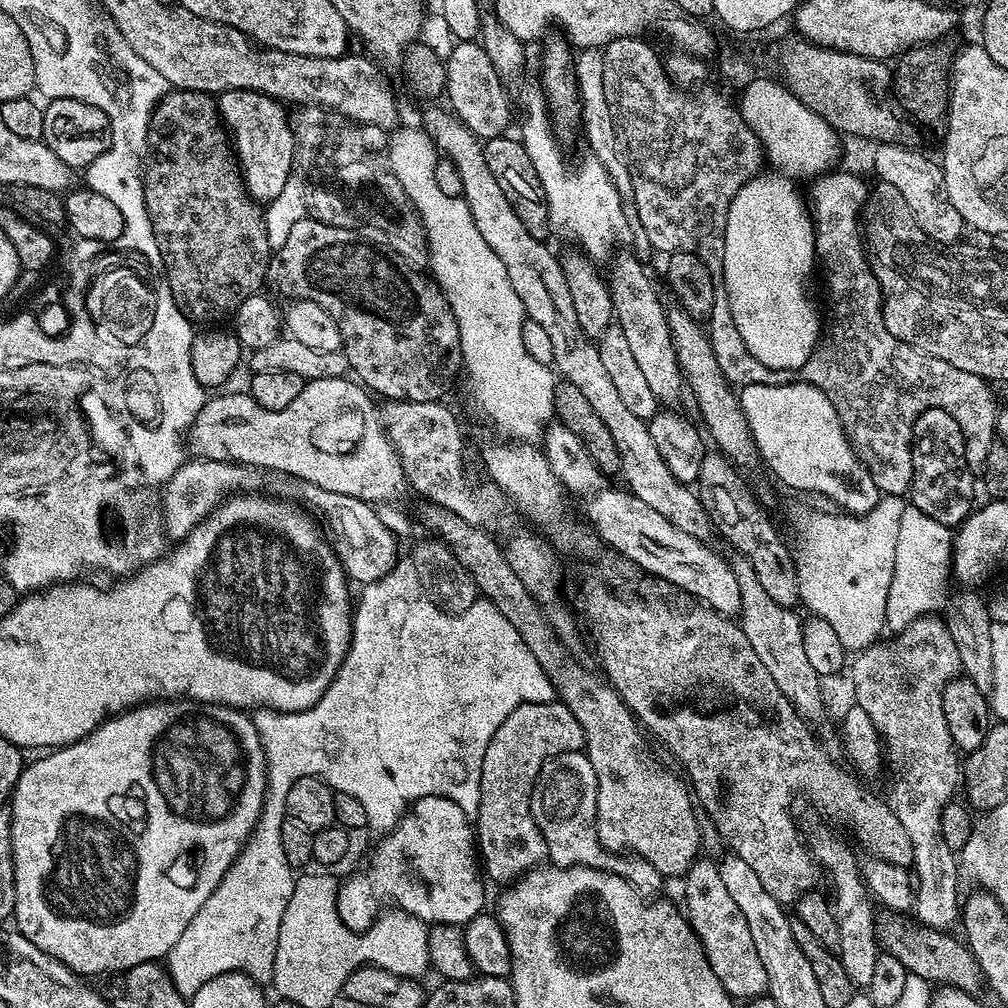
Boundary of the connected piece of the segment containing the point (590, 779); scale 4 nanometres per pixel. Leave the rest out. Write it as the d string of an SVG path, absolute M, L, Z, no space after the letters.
M583 751L563 752L557 756L552 756L540 767L540 772L536 775L536 783L532 786L530 797L530 807L532 817L536 820L536 825L540 827L540 832L544 835L547 859L557 868L603 868L606 872L612 872L615 876L623 876L641 897L648 898L652 892L652 879L657 879L657 872L650 862L639 858L629 858L624 854L609 854L600 844L600 839L596 836L596 775L594 766L590 766L588 757Z

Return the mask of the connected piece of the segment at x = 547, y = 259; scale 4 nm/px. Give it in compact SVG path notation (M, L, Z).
M428 108L424 112L422 127L436 144L436 151L445 160L450 160L458 170L458 178L462 178L464 201L470 206L470 212L478 226L486 244L502 258L502 266L506 266L506 274L510 284L514 286L514 294L522 298L525 317L532 320L544 331L548 344L552 347L552 360L555 371L567 383L578 386L583 396L594 406L598 418L606 422L606 430L614 438L614 446L618 446L620 455L619 475L624 476L627 491L642 498L646 506L658 510L666 522L674 522L678 530L684 530L695 540L710 541L714 536L714 525L704 509L699 495L689 485L678 482L674 474L670 474L670 466L662 462L662 454L658 454L658 446L654 446L654 438L650 438L647 423L639 420L618 398L618 390L614 390L614 382L610 382L610 374L606 374L606 366L602 366L600 349L588 335L578 326L578 314L574 312L574 298L570 298L570 286L566 286L566 274L561 257L555 256L545 241L534 238L526 226L522 226L522 218L514 214L514 206L510 206L506 194L502 194L502 186L494 178L490 166L486 166L484 144L456 113L444 108Z

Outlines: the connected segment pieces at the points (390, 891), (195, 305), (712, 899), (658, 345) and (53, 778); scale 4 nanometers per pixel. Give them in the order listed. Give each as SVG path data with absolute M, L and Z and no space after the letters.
M438 795L418 799L401 816L399 823L387 833L374 850L368 866L354 871L337 889L336 909L340 919L352 932L362 933L381 915L384 903L393 900L397 909L410 912L414 918L434 924L465 925L485 911L484 886L478 863L475 831L471 819L456 802Z
M169 91L162 97L152 112L152 122L148 126L148 146L151 152L150 163L147 165L144 176L144 193L146 194L146 210L156 231L156 252L164 259L164 268L168 271L166 282L170 286L172 296L176 299L176 305L180 311L193 322L208 320L211 316L224 316L235 313L236 308L246 298L257 295L260 288L270 276L270 265L274 259L274 249L266 238L266 226L264 225L264 212L261 205L253 200L248 189L244 186L242 173L234 159L233 149L230 147L229 137L226 135L225 125L220 118L220 110L217 101L206 92L181 92Z
M703 858L692 861L682 877L684 883L684 904L682 912L692 927L692 932L700 939L700 947L708 959L710 970L722 982L729 996L736 1002L747 1002L767 993L768 979L766 970L754 950L754 940L750 938L750 926L746 918L742 918L742 910L734 906L734 898L730 898L730 890L722 886L720 869Z
M617 251L611 261L612 278L609 277L607 286L612 296L614 320L619 324L622 334L626 334L632 355L642 369L642 375L646 377L646 383L654 393L657 405L676 406L672 404L679 402L680 395L685 395L686 381L676 358L667 313L662 308L660 296L656 293L647 270L640 265L640 256L635 251L629 251Z
M161 698L155 702L129 708L104 721L83 740L75 740L62 748L49 751L41 760L25 767L18 778L16 789L10 797L12 809L12 857L16 867L15 931L20 932L38 950L50 954L82 978L92 978L99 972L119 974L139 964L160 962L182 938L182 930L190 926L194 914L202 910L206 898L214 894L218 882L230 870L230 866L244 849L254 826L260 817L264 789L268 774L264 770L264 751L258 738L252 716L238 708L227 708L225 704L201 704L194 700L170 700Z

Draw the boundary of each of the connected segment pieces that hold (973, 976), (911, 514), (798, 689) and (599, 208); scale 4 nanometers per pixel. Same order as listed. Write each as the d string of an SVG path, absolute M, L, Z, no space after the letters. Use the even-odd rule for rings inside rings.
M884 912L879 915L879 918L877 919L877 925L876 925L876 936L877 936L877 943L880 945L881 949L887 954L887 952L896 960L898 960L901 964L901 966L904 968L903 971L906 971L907 973L910 973L913 976L918 977L920 980L927 980L928 983L930 984L937 984L940 986L949 986L953 988L958 988L962 990L964 993L968 993L971 996L974 997L981 997L983 994L981 993L982 990L985 991L986 984L983 979L983 976L981 974L981 968L978 966L976 959L973 958L973 954L971 951L969 951L968 947L966 944L961 939L956 939L952 936L951 933L942 931L941 929L936 929L936 928L930 928L926 927L923 924L919 922L915 922L910 920L910 922L904 921L904 918L897 918L897 915L895 913L889 913L889 912Z
M911 506L905 507L898 522L898 550L894 554L894 578L890 582L888 624L905 628L925 615L928 595L932 592L932 576L940 576L950 564L954 532L942 522L934 522L930 514Z
M739 554L733 557L730 563L742 594L738 623L746 634L746 642L754 646L754 654L758 654L758 659L762 666L766 666L770 678L774 678L774 686L778 686L784 699L791 702L805 721L813 722L824 710L824 692L820 689L822 677L810 666L806 659L806 646L802 646L804 625L801 617L796 617L792 608L783 608L781 604L774 602L774 598L770 598L770 594L762 590L752 568L748 566L746 557Z
M535 83L532 84L524 88L524 108L528 113L524 116L524 125L518 131L518 139L526 154L530 154L530 162L534 162L534 170L542 182L551 231L560 236L577 236L581 244L579 247L589 260L607 261L613 255L612 243L615 242L616 235L624 228L625 201L620 199L610 174L595 158L584 160L581 164L571 164L564 157L564 152L556 141L557 133L550 123L544 93Z

